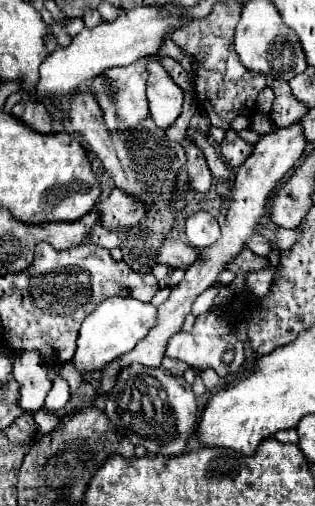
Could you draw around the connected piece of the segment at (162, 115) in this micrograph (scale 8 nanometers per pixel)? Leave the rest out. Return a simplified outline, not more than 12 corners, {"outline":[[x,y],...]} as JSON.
{"outline":[[147,56],[149,114],[169,128],[181,114],[183,92]]}

